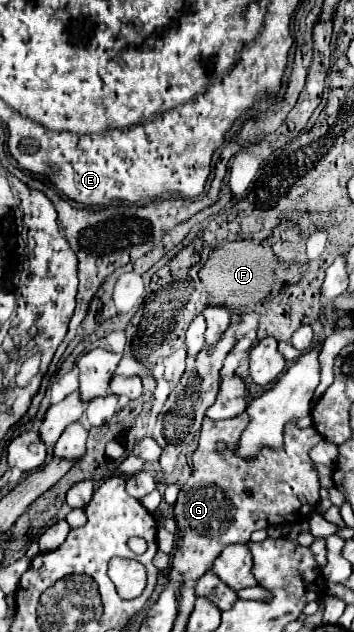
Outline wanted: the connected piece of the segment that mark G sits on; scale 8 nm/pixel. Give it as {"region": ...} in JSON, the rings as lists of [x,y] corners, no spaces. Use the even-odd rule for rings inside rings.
{"region":[[[247,414],[231,420],[203,420],[199,446],[193,454],[195,470],[181,486],[175,502],[179,538],[169,572],[171,582],[197,582],[207,570],[211,570],[211,562],[215,562],[225,546],[247,544],[255,530],[305,520],[319,504],[321,486],[309,450],[323,440],[321,434],[313,426],[299,430],[295,424],[287,424],[283,448],[261,450],[255,460],[245,462],[233,452],[233,448],[247,422]],[[217,440],[225,440],[229,448],[217,452]]]}

